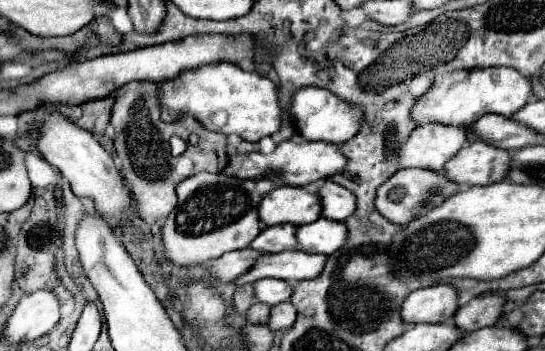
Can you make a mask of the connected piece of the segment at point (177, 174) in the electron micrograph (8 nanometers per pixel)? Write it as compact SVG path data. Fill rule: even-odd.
M131 81L115 91L115 103L111 109L111 125L115 129L115 149L123 161L123 177L131 183L139 217L167 217L175 205L175 185L199 171L219 173L225 169L227 157L227 135L207 131L199 121L193 117L179 117L179 121L165 123L161 121L159 109L159 83L153 81ZM191 133L201 137L199 145L189 145L183 157L171 157L169 151L169 137L179 135L181 139L189 139Z

